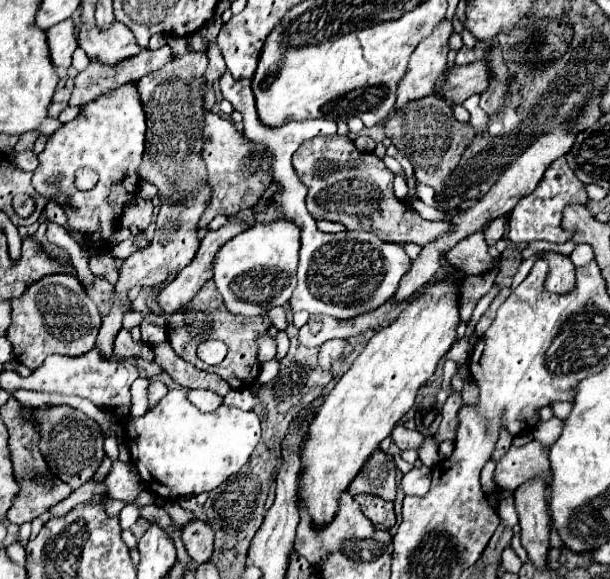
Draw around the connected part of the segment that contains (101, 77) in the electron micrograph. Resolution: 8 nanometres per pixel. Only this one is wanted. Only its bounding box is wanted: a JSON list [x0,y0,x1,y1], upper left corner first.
[69,45,171,108]

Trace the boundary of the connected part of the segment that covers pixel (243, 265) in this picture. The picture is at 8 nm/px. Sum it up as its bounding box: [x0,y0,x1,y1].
[213,220,301,316]

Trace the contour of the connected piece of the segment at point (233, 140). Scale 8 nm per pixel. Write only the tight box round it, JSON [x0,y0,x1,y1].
[199,112,271,228]

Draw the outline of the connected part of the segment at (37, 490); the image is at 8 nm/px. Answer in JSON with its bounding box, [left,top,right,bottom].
[1,398,73,524]

